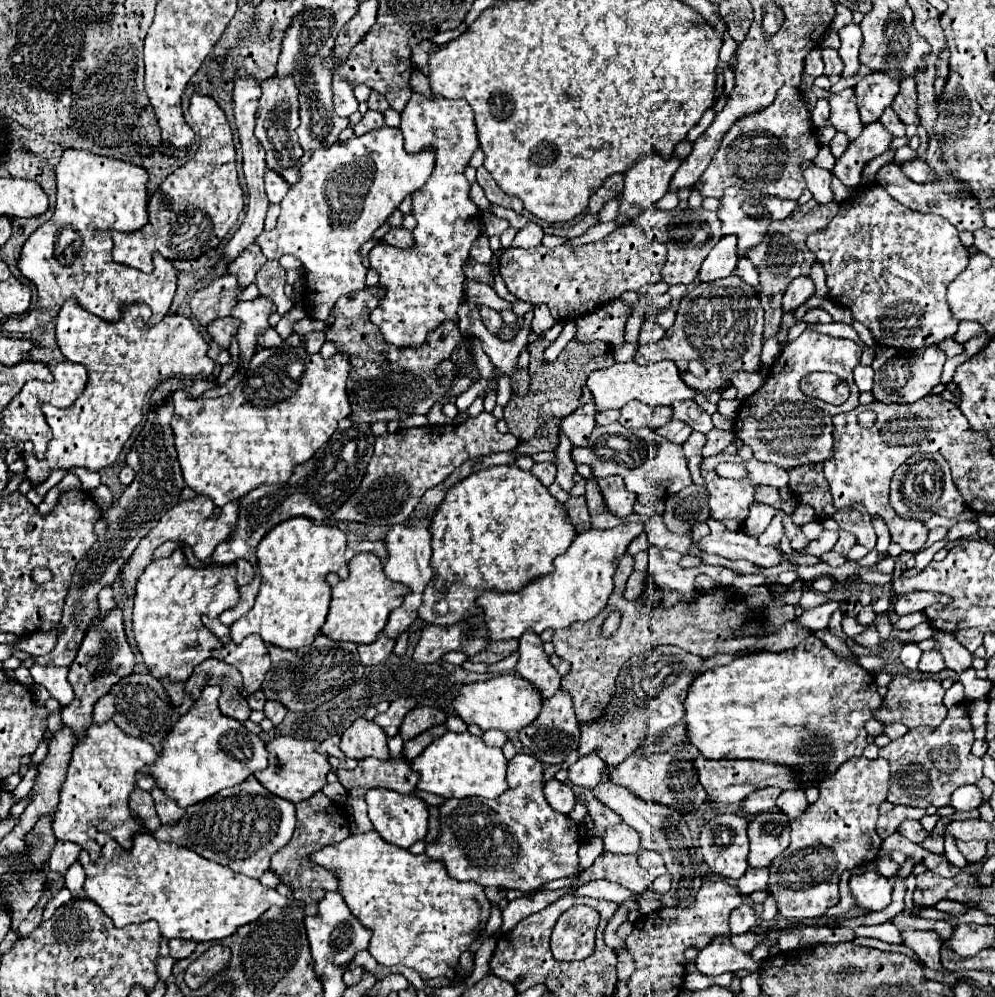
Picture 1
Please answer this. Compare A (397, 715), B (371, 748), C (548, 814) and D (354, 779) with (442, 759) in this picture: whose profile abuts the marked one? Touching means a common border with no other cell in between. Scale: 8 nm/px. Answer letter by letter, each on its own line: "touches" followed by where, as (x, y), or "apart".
A: apart
B: apart
C: touches (486, 797)
D: touches (416, 772)

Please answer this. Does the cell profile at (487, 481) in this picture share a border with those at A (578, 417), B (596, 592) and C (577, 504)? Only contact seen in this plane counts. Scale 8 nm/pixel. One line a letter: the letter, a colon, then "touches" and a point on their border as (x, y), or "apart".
A: apart
B: touches (527, 582)
C: touches (570, 518)

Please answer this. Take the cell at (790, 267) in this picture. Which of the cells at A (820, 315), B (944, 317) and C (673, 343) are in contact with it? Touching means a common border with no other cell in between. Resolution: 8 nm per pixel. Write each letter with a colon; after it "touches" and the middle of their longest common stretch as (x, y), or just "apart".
A: apart
B: touches (814, 233)
C: touches (763, 312)

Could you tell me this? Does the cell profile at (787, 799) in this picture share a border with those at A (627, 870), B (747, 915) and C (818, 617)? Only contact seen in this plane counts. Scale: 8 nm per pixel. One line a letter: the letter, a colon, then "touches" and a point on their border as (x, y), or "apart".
A: apart
B: apart
C: apart

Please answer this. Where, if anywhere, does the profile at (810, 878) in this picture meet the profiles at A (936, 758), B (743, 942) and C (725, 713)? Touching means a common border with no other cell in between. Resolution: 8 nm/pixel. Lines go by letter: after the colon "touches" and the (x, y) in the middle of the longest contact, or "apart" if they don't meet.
A: touches (891, 774)
B: apart
C: touches (839, 766)

